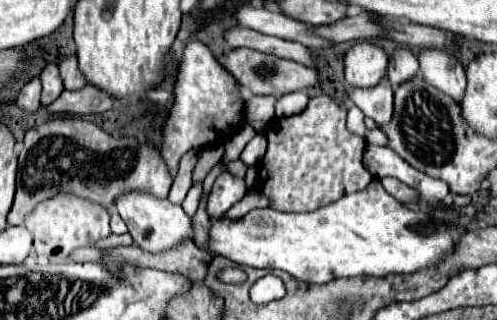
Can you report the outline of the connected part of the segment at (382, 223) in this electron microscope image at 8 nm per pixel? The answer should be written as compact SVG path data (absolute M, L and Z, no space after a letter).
M367 145L363 165L375 175L375 179L369 183L365 191L355 191L339 201L319 207L317 211L311 213L279 213L267 209L253 209L249 211L243 219L221 219L213 221L209 229L209 241L205 245L207 251L221 255L229 261L235 261L239 265L249 265L257 269L281 269L293 275L295 279L301 279L305 283L327 283L333 277L353 277L353 275L369 275L369 277L385 277L389 273L415 273L421 269L427 269L435 265L439 259L443 259L447 253L453 251L459 235L463 233L461 229L453 229L435 223L429 219L423 211L401 205L397 199L393 199L383 187L381 187L381 177L395 177L403 183L409 183L413 187L415 179L419 177L419 171L411 167L407 161L403 161L395 151L389 147L377 147L377 145Z

